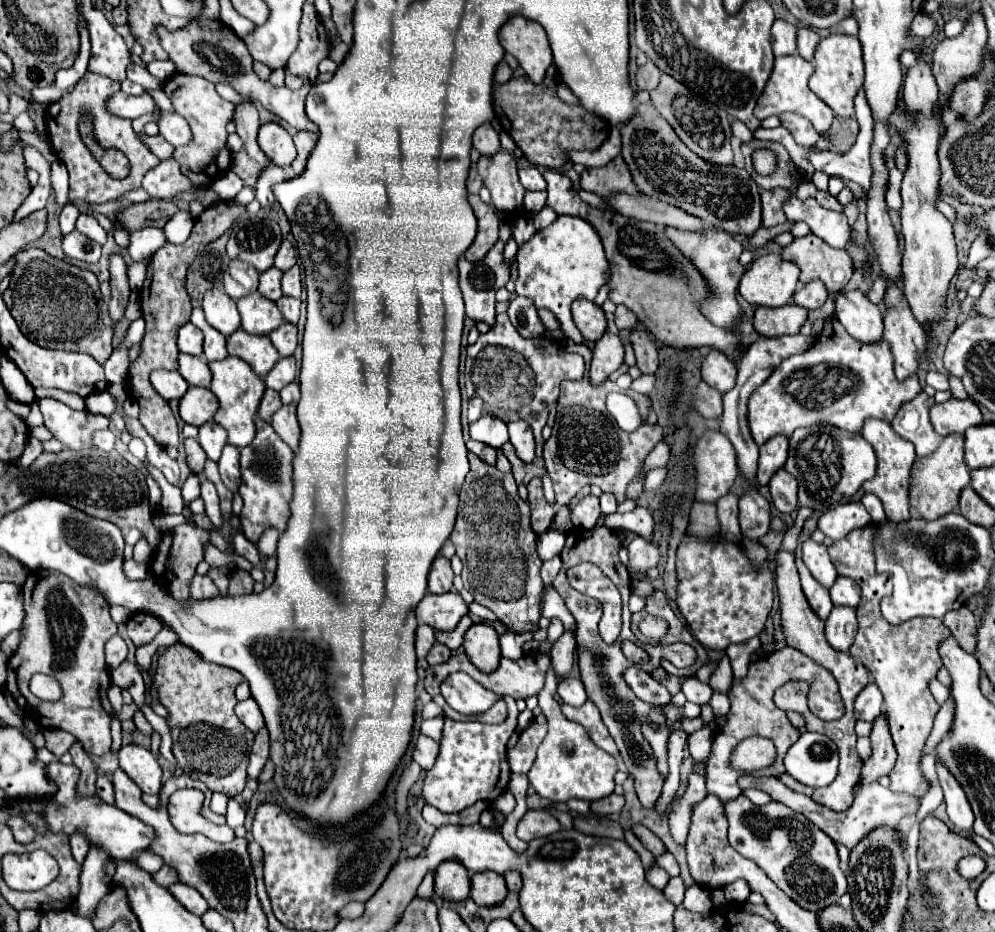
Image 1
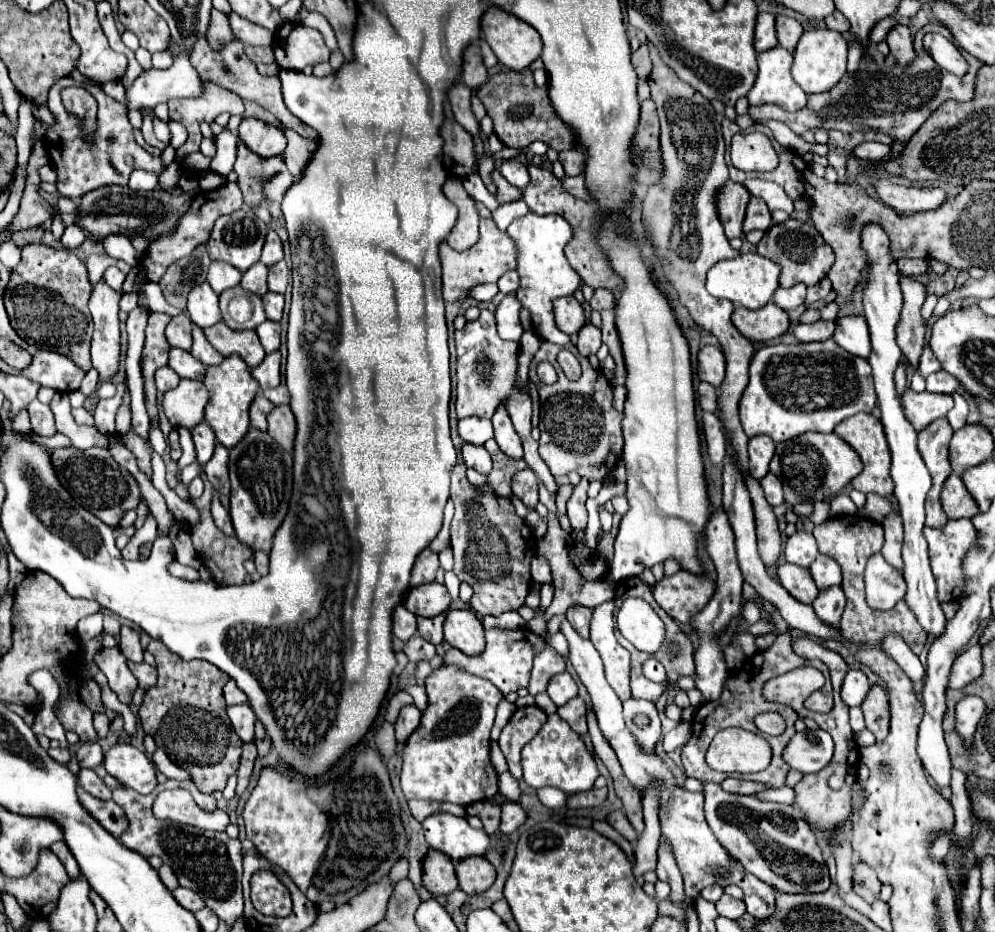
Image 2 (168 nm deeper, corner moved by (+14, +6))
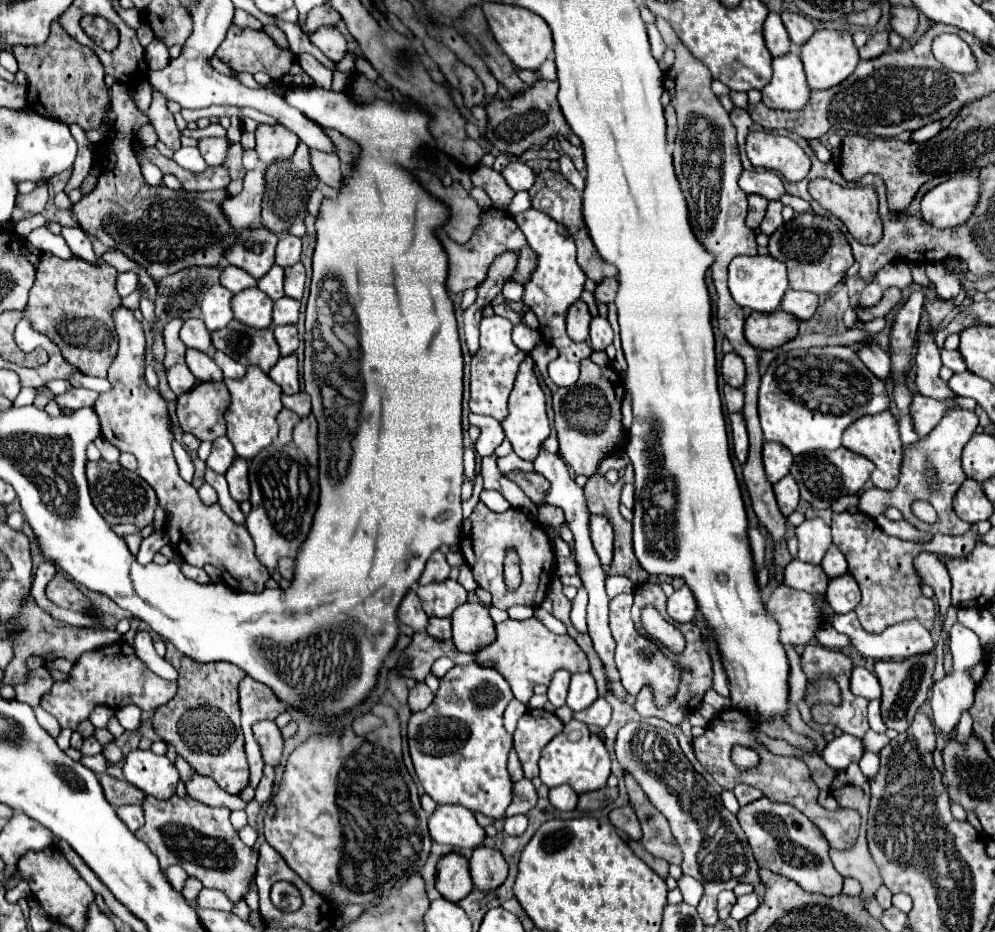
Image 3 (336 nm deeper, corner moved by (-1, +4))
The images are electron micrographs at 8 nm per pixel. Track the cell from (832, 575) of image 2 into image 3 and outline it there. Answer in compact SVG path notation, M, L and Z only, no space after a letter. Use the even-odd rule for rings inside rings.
M834 543L828 547L828 551L826 551L820 565L822 565L822 569L826 571L828 577L838 577L838 575L846 573L846 559L844 559L842 551Z

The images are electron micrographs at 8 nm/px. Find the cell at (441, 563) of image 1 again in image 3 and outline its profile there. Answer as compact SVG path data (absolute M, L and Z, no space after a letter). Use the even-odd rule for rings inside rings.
M434 551L426 563L426 569L422 573L422 577L418 579L420 585L428 585L434 581L446 581L450 573L450 565L446 563L446 557L442 551Z

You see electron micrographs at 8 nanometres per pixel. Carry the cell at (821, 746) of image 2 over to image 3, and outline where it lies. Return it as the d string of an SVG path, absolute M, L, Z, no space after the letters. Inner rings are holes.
M840 735L834 741L830 741L822 753L822 759L832 767L832 769L846 769L850 763L860 761L864 755L866 747L864 741L852 735Z

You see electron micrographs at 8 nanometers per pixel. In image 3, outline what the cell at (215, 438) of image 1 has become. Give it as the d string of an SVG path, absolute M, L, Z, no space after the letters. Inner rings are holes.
M218 437L218 439L212 443L212 453L210 453L210 457L206 459L206 467L212 469L214 473L224 475L224 473L228 471L228 467L232 465L234 459L236 459L236 455L234 455L232 443L230 443L226 437Z

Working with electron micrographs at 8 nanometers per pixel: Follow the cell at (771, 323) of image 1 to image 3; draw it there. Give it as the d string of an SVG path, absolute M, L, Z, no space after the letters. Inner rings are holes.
M782 309L772 313L752 311L744 323L744 337L758 351L772 351L798 335L798 319Z

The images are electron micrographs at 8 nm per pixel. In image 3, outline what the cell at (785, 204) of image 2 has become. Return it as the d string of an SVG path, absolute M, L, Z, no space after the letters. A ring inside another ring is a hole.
M742 171L738 185L744 193L748 193L748 195L756 193L770 201L784 195L784 185L782 185L780 177L772 171Z

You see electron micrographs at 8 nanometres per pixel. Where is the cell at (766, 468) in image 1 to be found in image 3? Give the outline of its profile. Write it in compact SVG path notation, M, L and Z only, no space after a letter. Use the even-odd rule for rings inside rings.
M764 443L762 455L764 455L766 477L770 483L776 483L790 473L790 467L794 463L794 455L788 449L784 449L784 445Z

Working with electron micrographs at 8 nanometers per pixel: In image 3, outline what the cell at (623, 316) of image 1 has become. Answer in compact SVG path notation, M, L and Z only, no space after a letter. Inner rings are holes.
M606 277L604 281L600 281L600 283L596 285L594 297L596 297L598 301L602 301L602 303L612 303L614 297L616 297L616 289L618 289L616 279L614 279L614 277Z

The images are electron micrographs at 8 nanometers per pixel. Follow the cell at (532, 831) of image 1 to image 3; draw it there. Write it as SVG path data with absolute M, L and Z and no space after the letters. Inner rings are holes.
M516 815L516 817L510 817L510 819L504 819L504 833L522 835L526 831L526 825L528 825L526 815Z

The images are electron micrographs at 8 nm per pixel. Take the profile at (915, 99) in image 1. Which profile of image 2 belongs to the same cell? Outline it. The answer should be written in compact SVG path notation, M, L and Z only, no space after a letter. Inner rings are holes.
M897 25L897 27L893 27L893 31L889 31L889 35L887 35L885 41L889 43L889 49L891 49L897 65L899 65L901 69L907 69L907 67L913 63L913 59L915 59L913 35L911 35L909 27L907 27L907 25Z

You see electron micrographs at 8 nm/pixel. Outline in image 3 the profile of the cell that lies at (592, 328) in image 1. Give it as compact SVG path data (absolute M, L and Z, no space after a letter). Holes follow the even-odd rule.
M576 301L570 309L568 309L568 317L566 317L566 327L568 327L568 337L572 341L586 341L588 339L588 325L590 325L590 311L586 307L584 301Z

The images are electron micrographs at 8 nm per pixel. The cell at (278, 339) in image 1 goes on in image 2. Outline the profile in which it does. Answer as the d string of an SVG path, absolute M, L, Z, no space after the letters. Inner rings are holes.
M265 321L265 323L261 323L255 331L257 331L257 335L259 335L259 339L261 339L261 345L263 345L263 349L265 349L267 353L279 349L279 343L281 343L281 323Z

